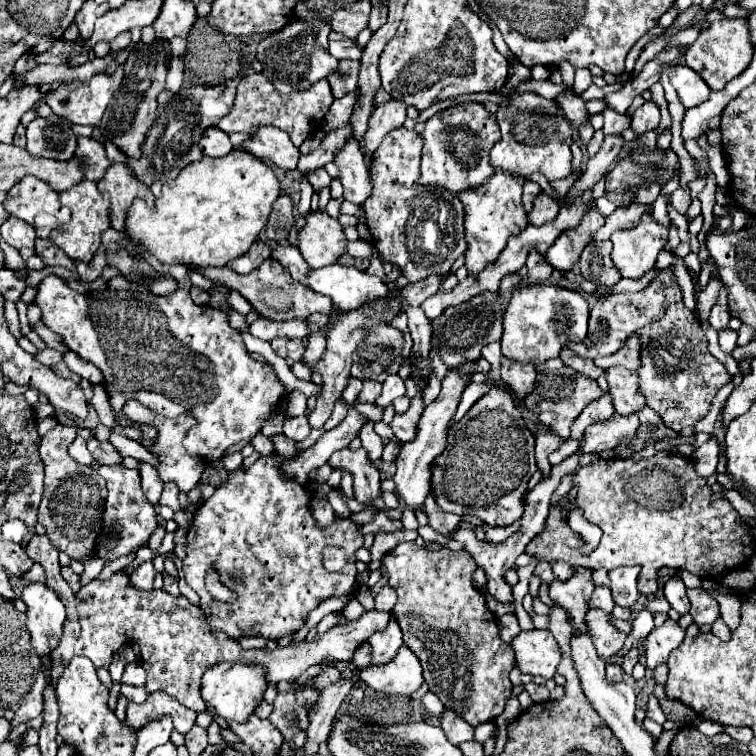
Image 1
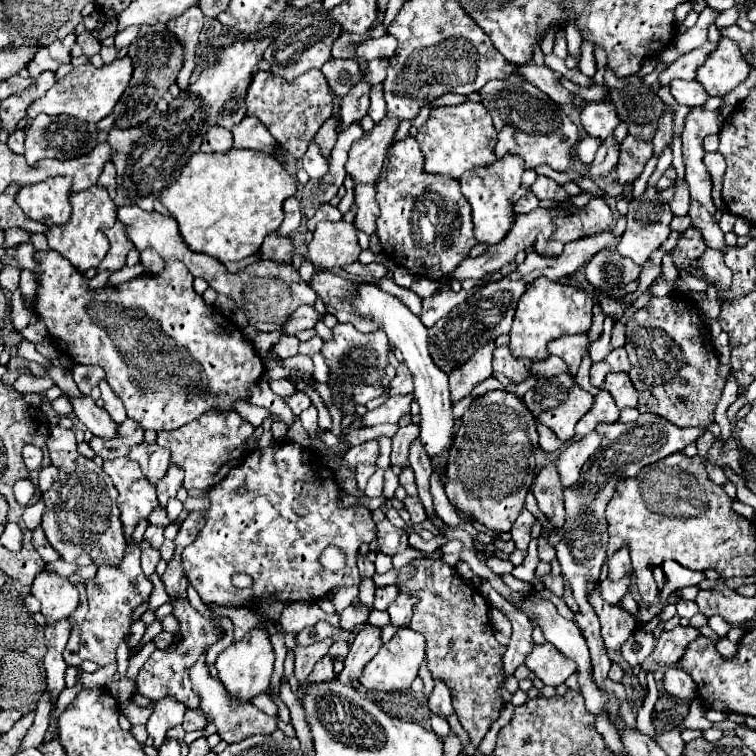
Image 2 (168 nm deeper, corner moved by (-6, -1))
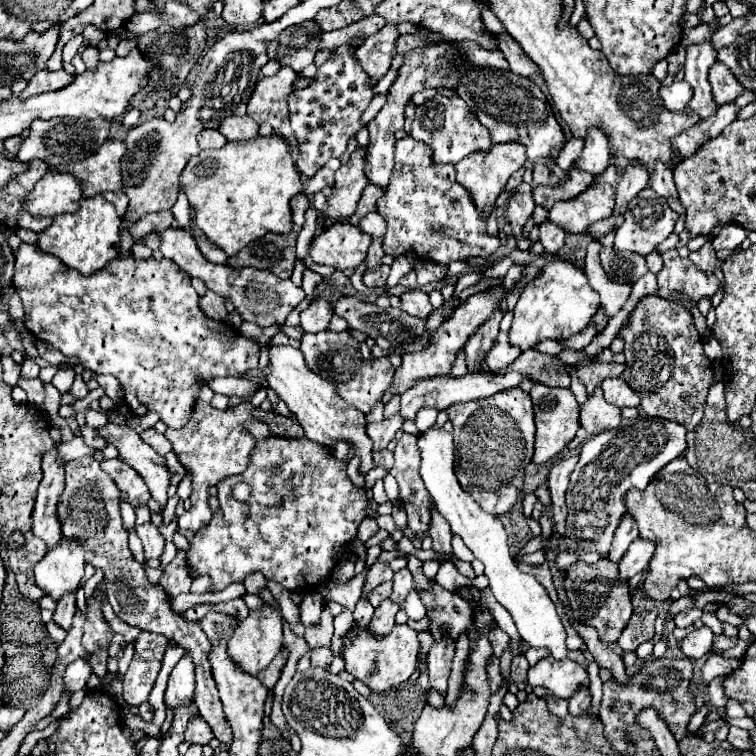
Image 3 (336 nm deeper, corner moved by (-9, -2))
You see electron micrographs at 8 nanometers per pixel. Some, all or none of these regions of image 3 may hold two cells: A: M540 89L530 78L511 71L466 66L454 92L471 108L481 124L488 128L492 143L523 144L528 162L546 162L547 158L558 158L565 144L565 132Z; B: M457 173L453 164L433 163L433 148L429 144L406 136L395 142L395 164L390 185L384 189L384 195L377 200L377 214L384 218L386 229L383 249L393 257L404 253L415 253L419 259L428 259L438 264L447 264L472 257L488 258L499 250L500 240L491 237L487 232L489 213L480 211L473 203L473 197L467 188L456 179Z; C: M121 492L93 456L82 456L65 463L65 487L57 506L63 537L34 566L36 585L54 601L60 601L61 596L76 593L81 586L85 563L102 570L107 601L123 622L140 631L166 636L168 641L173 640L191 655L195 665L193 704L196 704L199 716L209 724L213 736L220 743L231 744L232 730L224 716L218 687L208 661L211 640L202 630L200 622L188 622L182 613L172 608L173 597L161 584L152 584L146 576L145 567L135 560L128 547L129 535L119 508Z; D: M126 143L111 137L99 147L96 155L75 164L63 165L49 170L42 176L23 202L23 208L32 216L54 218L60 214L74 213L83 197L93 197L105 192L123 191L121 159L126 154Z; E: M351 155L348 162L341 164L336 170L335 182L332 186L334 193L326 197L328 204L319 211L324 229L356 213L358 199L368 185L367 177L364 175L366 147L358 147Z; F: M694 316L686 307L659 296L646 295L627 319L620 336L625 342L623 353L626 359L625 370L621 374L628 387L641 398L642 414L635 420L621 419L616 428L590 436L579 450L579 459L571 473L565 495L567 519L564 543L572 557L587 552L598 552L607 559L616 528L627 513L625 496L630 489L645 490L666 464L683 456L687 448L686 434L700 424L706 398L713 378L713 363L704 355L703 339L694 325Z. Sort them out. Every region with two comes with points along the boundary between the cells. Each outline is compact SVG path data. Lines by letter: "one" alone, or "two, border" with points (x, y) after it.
A: one
B: one
C: two, border (63, 537), (71, 536), (81, 543), (85, 562)
D: two, border (60, 168), (70, 171), (79, 180), (83, 196)
E: one
F: two, border (642, 414), (676, 421), (687, 430)

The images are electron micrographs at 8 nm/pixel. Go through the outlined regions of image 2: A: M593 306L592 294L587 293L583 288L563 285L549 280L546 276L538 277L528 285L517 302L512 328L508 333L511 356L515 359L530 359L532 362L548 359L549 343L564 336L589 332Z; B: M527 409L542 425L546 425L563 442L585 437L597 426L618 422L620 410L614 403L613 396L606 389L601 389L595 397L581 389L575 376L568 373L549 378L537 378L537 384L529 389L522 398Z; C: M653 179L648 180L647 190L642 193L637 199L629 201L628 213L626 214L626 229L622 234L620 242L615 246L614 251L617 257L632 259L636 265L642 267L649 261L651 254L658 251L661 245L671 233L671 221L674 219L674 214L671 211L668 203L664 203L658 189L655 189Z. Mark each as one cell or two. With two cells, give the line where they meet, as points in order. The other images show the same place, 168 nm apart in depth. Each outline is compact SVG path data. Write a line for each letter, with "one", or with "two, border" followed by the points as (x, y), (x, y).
A: one
B: two, border (595, 397), (591, 406), (573, 428), (575, 438)
C: one

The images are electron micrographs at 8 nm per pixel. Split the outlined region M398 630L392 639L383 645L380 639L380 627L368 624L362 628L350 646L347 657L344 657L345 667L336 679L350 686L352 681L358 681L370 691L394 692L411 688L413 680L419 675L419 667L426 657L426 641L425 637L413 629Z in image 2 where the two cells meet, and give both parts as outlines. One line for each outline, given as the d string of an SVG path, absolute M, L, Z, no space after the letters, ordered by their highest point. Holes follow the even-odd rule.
M368 624L362 628L350 646L347 657L344 657L345 667L336 679L340 680L342 684L350 686L352 681L360 682L365 664L369 663L379 652L379 648L382 647L381 642L380 627Z
M400 628L398 630L388 643L382 644L379 652L375 654L375 657L373 657L369 663L365 664L365 668L363 672L361 672L360 684L370 691L394 692L409 689L411 688L413 680L419 675L419 667L421 667L421 663L423 663L426 657L425 637L410 628Z

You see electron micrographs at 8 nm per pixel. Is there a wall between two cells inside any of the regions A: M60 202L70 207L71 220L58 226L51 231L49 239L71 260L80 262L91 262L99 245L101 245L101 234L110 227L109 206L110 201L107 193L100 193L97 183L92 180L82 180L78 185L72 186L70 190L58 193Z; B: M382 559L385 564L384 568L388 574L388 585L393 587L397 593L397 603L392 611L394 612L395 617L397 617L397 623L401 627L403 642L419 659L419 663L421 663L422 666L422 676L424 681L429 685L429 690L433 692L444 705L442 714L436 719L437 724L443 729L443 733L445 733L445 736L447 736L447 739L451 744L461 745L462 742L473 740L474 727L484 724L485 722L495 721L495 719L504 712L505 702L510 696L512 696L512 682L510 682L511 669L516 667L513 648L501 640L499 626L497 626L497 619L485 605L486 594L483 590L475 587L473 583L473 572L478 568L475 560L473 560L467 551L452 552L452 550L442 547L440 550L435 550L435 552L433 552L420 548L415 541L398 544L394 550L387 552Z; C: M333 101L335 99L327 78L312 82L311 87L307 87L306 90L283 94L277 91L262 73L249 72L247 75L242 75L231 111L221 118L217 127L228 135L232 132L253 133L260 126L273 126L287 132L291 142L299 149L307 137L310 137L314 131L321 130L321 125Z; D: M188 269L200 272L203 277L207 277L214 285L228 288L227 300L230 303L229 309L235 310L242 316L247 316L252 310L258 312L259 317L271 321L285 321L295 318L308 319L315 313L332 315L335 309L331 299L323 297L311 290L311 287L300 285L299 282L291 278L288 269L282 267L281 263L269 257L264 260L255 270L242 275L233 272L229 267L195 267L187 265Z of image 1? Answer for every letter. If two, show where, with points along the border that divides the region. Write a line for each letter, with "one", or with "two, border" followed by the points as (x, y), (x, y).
A: one
B: two, border (444, 707), (452, 709), (473, 727)
C: one
D: two, border (228, 289), (234, 289), (252, 309)

